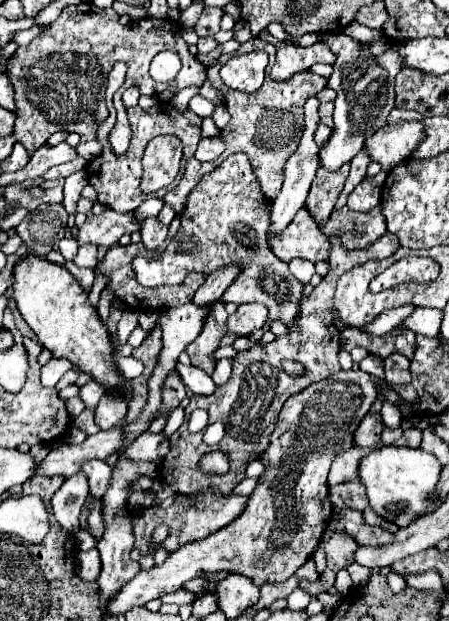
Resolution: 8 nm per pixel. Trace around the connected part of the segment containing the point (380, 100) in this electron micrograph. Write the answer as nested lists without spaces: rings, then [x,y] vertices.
[[[338,32],[338,34],[330,34],[326,38],[330,50],[336,54],[336,64],[334,64],[334,72],[328,78],[328,88],[338,92],[336,98],[336,108],[334,108],[334,128],[332,128],[332,136],[328,140],[328,144],[320,150],[320,164],[328,170],[338,170],[344,162],[350,162],[364,146],[364,140],[368,136],[372,136],[374,132],[378,132],[380,128],[386,126],[386,118],[390,114],[390,110],[394,108],[394,76],[400,72],[402,68],[402,60],[396,58],[396,52],[384,52],[380,56],[372,56],[370,48],[364,46],[362,42]]]

